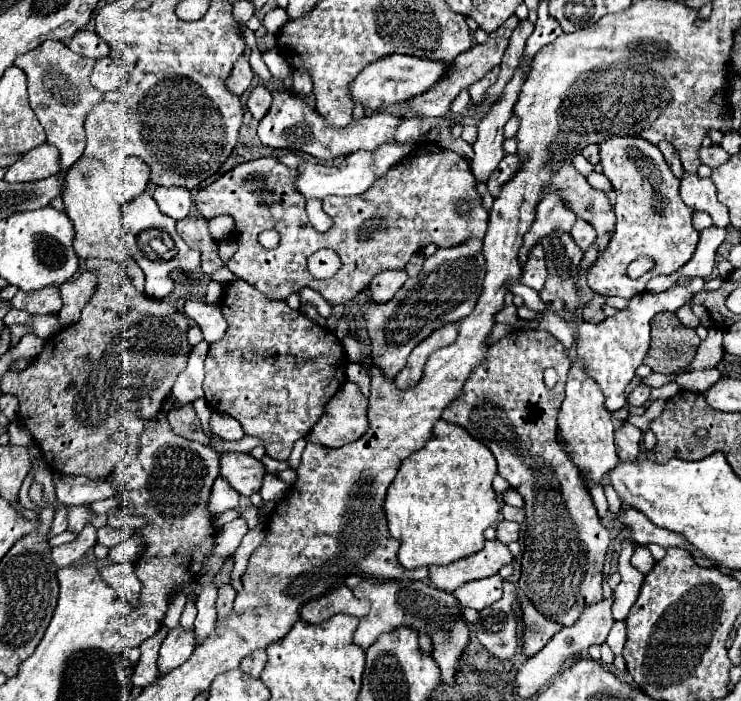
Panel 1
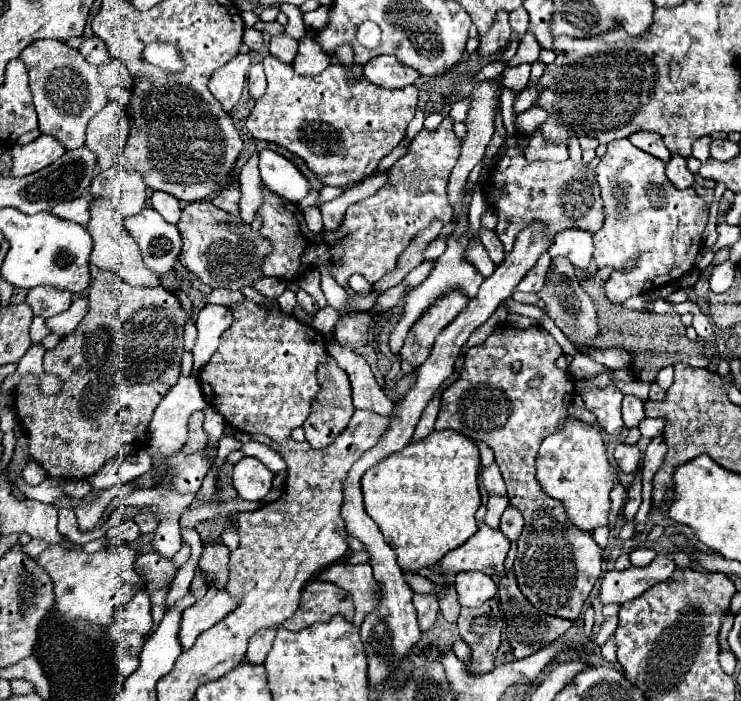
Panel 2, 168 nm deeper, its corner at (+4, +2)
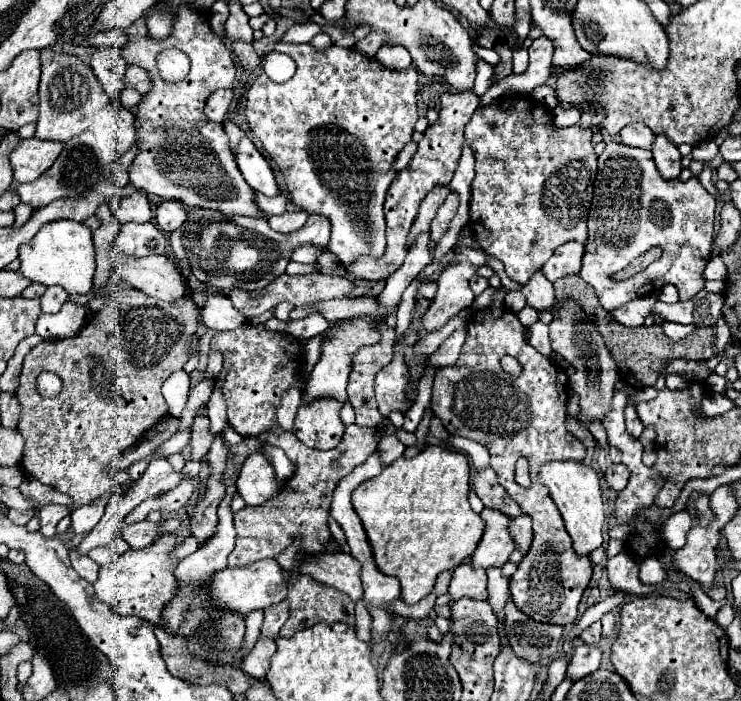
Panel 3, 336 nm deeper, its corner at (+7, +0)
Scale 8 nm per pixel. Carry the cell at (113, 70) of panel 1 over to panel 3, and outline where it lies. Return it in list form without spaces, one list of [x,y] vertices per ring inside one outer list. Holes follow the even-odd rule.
[[[129,65],[127,69],[127,77],[125,77],[125,85],[137,89],[139,93],[147,93],[149,91],[149,73],[143,67],[137,65]]]

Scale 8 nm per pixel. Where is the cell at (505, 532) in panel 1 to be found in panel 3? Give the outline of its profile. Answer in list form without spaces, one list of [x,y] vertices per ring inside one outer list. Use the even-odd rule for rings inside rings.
[[[485,467],[483,471],[475,473],[475,481],[473,481],[473,487],[479,495],[479,499],[483,501],[485,507],[493,507],[493,509],[499,509],[501,513],[505,515],[525,515],[525,511],[511,499],[511,495],[505,491],[505,487],[501,487],[495,471],[491,467]]]

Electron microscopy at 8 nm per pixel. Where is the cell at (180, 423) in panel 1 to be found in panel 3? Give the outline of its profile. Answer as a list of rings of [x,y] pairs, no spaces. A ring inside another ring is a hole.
[[[197,417],[191,427],[191,459],[201,461],[213,443],[215,435],[209,431],[209,419],[207,417]]]

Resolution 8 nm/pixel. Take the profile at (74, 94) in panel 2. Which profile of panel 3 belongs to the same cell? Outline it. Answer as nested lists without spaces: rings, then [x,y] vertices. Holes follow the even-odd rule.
[[[43,49],[41,65],[43,65],[43,75],[39,83],[41,103],[39,103],[39,121],[37,121],[35,137],[65,143],[73,135],[79,135],[85,129],[89,129],[95,115],[105,105],[109,105],[109,97],[97,83],[97,77],[93,75],[91,67],[73,55]]]

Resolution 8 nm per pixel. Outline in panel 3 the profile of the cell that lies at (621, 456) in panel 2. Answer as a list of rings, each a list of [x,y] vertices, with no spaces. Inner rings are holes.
[[[619,463],[619,465],[611,465],[607,471],[605,471],[605,479],[607,483],[615,489],[615,491],[623,491],[627,481],[629,481],[629,469]]]

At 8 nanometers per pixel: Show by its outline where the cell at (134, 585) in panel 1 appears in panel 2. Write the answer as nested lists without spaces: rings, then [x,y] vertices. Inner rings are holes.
[[[140,587],[130,599],[130,603],[116,613],[116,619],[108,633],[116,645],[130,647],[138,655],[144,645],[144,635],[150,629],[152,629],[150,595],[144,587]]]

